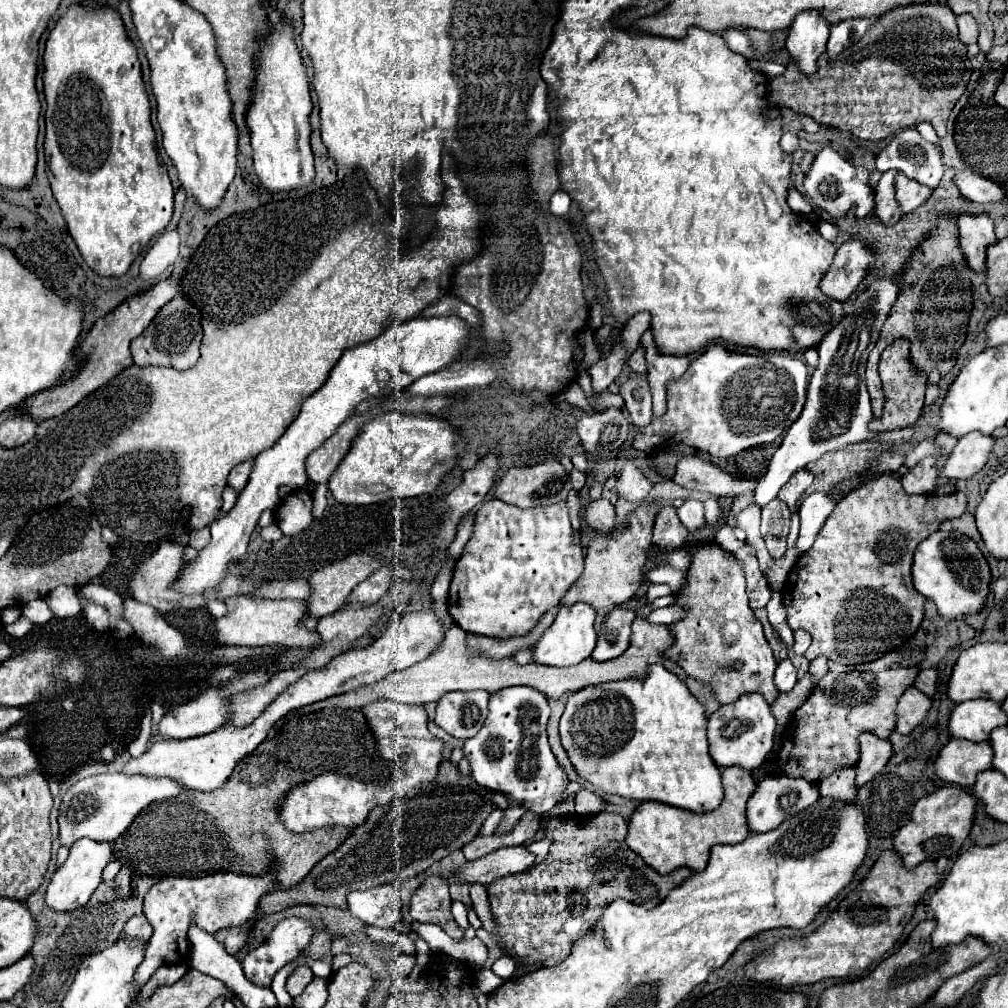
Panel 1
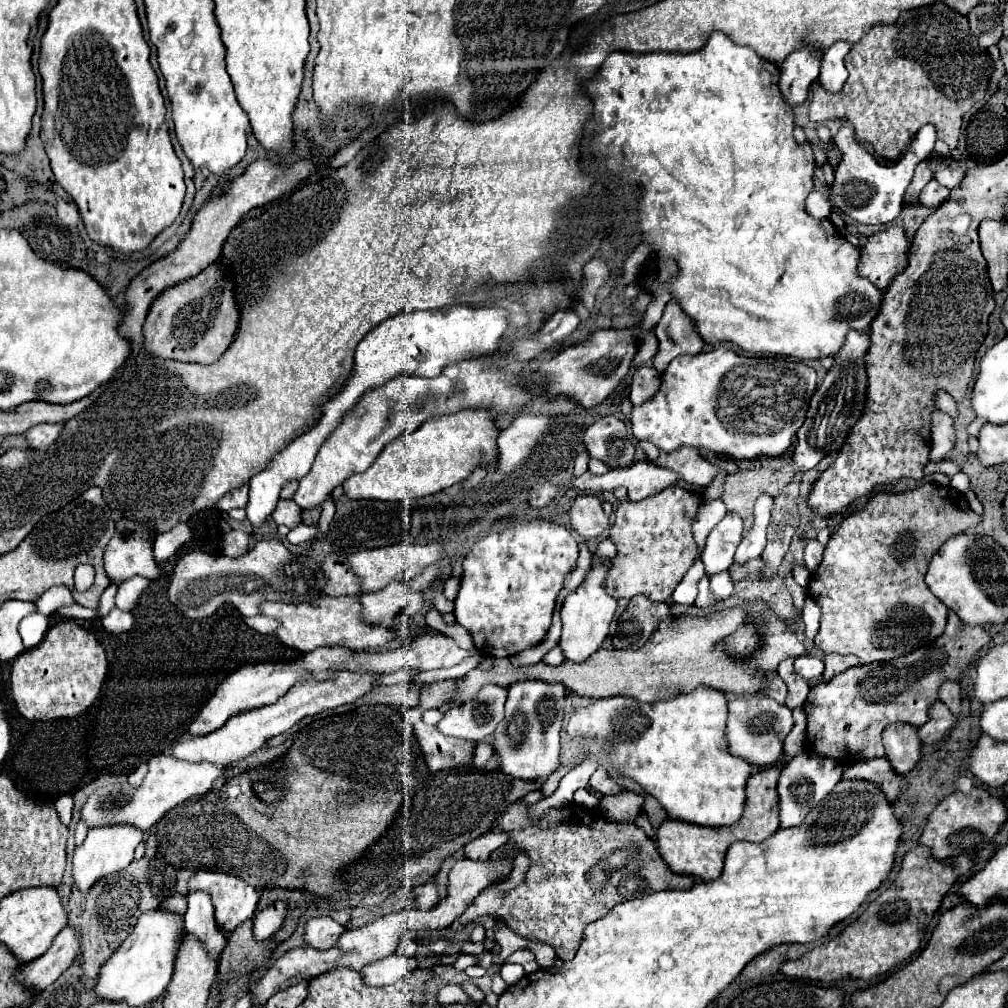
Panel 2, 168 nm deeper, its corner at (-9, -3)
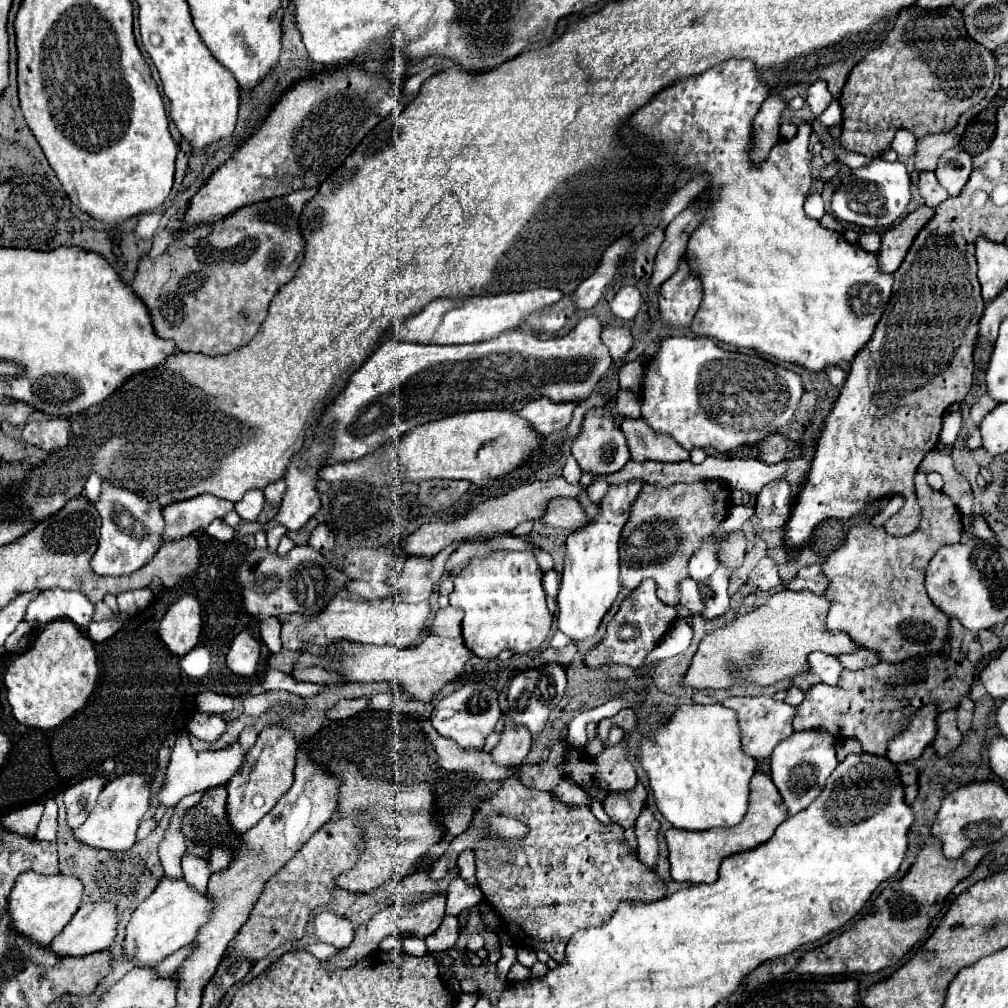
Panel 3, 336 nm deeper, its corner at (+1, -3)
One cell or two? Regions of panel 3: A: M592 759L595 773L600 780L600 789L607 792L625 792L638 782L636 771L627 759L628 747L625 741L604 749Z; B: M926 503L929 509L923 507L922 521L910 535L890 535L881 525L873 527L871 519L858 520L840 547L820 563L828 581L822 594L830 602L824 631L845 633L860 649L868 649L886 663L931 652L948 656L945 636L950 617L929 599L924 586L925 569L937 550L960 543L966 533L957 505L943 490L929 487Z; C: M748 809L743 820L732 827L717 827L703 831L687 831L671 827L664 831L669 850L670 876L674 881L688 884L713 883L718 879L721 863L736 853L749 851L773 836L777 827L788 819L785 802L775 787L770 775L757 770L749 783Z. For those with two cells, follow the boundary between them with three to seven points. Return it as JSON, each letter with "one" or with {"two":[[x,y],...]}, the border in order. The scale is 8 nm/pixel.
{"A":"one","B":"one","C":"one"}

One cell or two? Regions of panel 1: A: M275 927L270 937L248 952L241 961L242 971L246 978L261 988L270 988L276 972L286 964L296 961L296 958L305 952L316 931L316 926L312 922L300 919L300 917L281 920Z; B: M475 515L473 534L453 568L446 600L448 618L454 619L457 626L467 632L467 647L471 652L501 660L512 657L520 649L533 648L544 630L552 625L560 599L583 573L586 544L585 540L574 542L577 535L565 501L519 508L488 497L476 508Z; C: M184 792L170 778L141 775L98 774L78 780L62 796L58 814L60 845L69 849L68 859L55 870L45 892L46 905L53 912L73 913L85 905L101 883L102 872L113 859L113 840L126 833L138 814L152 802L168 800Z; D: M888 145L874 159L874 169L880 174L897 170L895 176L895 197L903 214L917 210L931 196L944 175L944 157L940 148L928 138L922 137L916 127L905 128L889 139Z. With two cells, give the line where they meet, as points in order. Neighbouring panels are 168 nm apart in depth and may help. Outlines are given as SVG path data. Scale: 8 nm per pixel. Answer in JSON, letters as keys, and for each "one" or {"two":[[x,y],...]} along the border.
{"A":"one","B":{"two":[[557,607],[554,605],[524,635],[498,638],[490,635],[467,633]]},"C":{"two":[[112,843],[82,837],[76,840],[70,848]]},"D":{"two":[[897,171],[901,170],[908,177],[926,185],[932,191]]}}

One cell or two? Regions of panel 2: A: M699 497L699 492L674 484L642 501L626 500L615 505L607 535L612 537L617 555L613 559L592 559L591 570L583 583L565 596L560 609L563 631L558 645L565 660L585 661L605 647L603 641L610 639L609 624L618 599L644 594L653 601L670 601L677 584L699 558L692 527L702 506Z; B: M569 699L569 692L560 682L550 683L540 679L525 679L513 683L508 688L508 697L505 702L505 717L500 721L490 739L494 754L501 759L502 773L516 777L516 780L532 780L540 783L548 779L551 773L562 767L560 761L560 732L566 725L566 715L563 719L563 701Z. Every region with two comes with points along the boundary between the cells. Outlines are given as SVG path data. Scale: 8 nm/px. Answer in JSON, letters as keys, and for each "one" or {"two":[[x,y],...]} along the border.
{"A":{"two":[[612,559],[611,566],[606,573],[603,583],[605,590],[617,599]]},"B":"one"}

